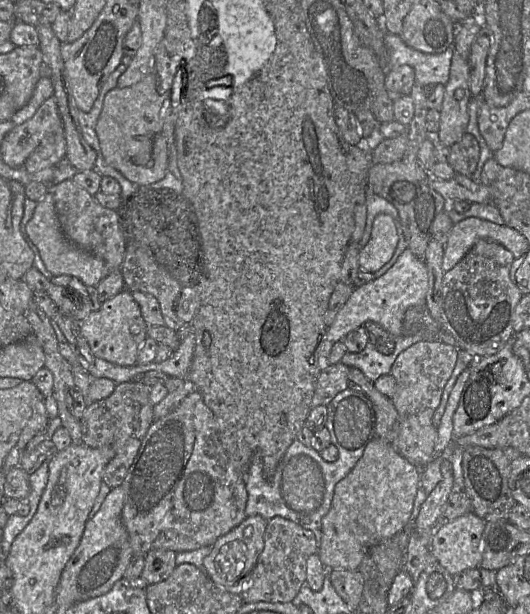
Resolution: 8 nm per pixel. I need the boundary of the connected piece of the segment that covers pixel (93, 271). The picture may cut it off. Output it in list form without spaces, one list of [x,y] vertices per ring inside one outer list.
[[[50,192],[37,202],[33,216],[25,226],[25,232],[38,248],[45,267],[52,275],[69,275],[78,278],[86,286],[94,287],[107,275],[107,267],[102,259],[74,245],[65,236]]]

